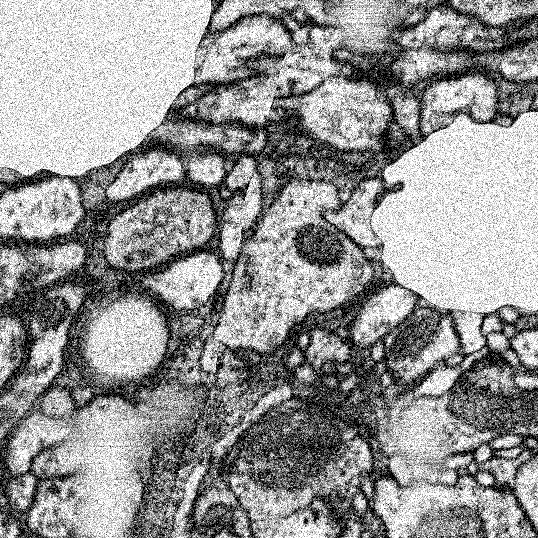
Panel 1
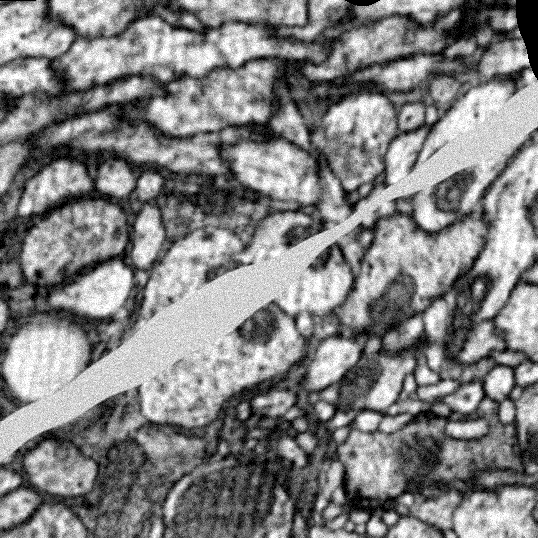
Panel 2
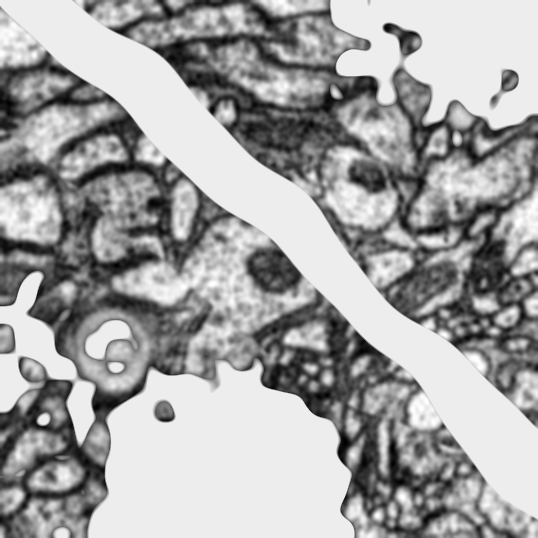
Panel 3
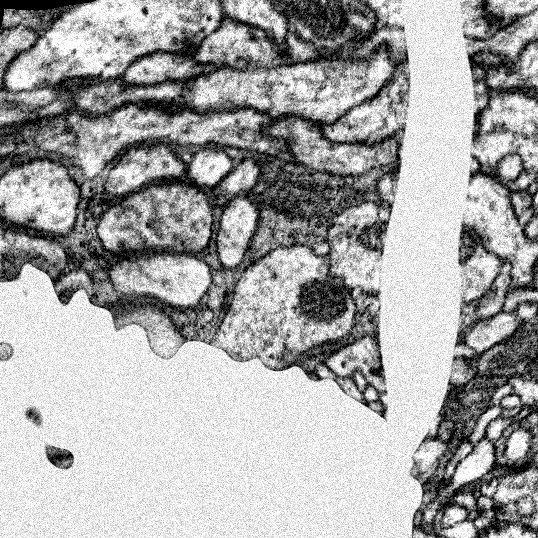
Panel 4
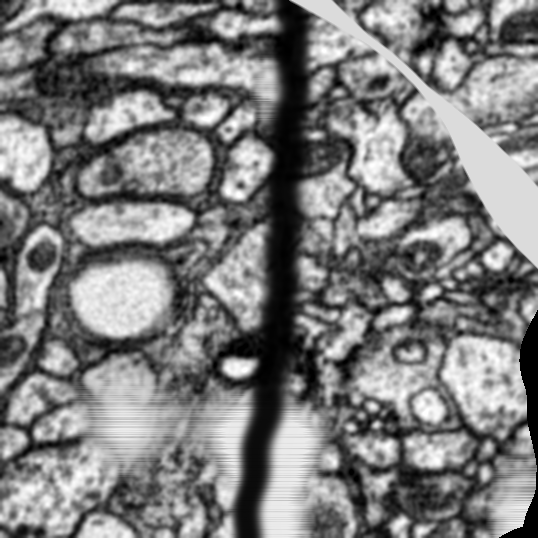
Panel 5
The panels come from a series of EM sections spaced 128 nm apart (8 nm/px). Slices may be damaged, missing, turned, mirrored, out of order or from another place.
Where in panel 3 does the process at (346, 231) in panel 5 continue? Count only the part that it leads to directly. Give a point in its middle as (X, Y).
(407, 191)

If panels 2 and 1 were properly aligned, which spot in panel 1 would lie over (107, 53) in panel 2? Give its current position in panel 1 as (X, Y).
(217, 44)

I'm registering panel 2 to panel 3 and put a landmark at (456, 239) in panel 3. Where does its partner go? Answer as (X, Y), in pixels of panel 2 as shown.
(423, 307)

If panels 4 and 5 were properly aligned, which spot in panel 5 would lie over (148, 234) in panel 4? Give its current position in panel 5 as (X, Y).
(126, 188)

